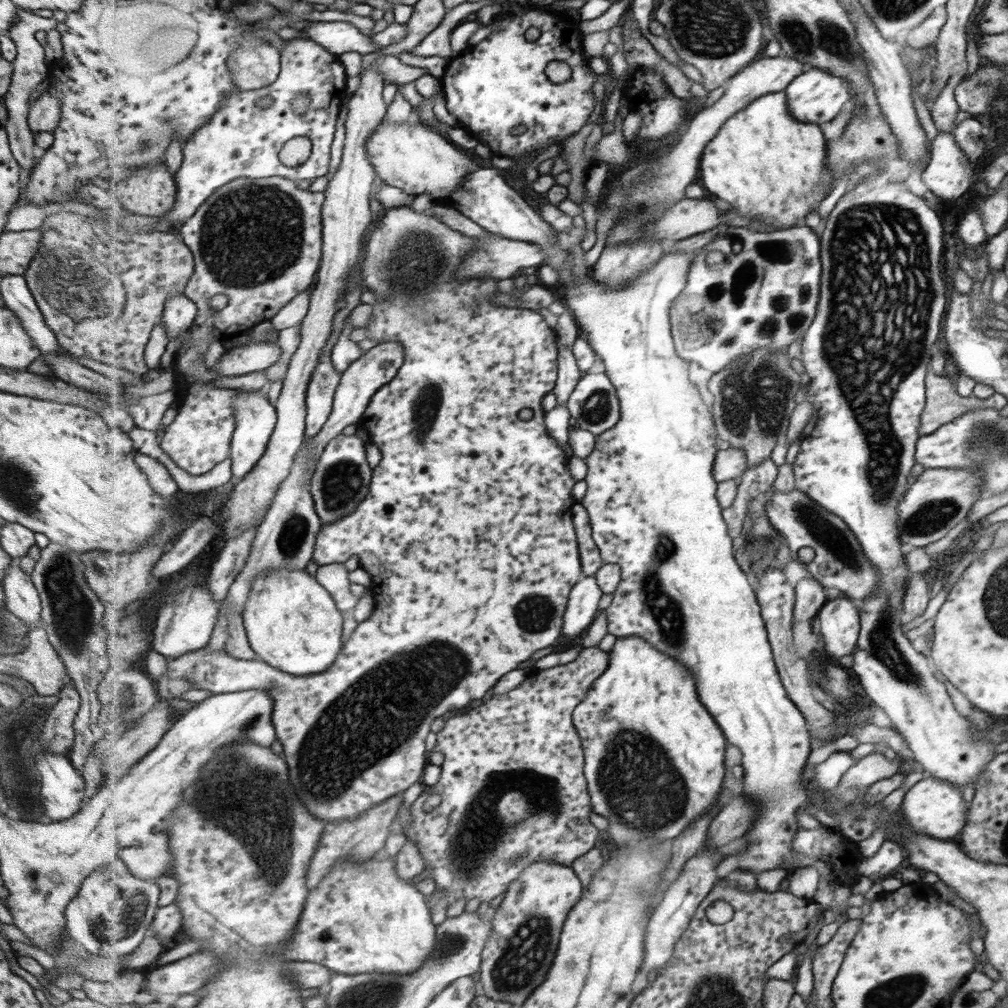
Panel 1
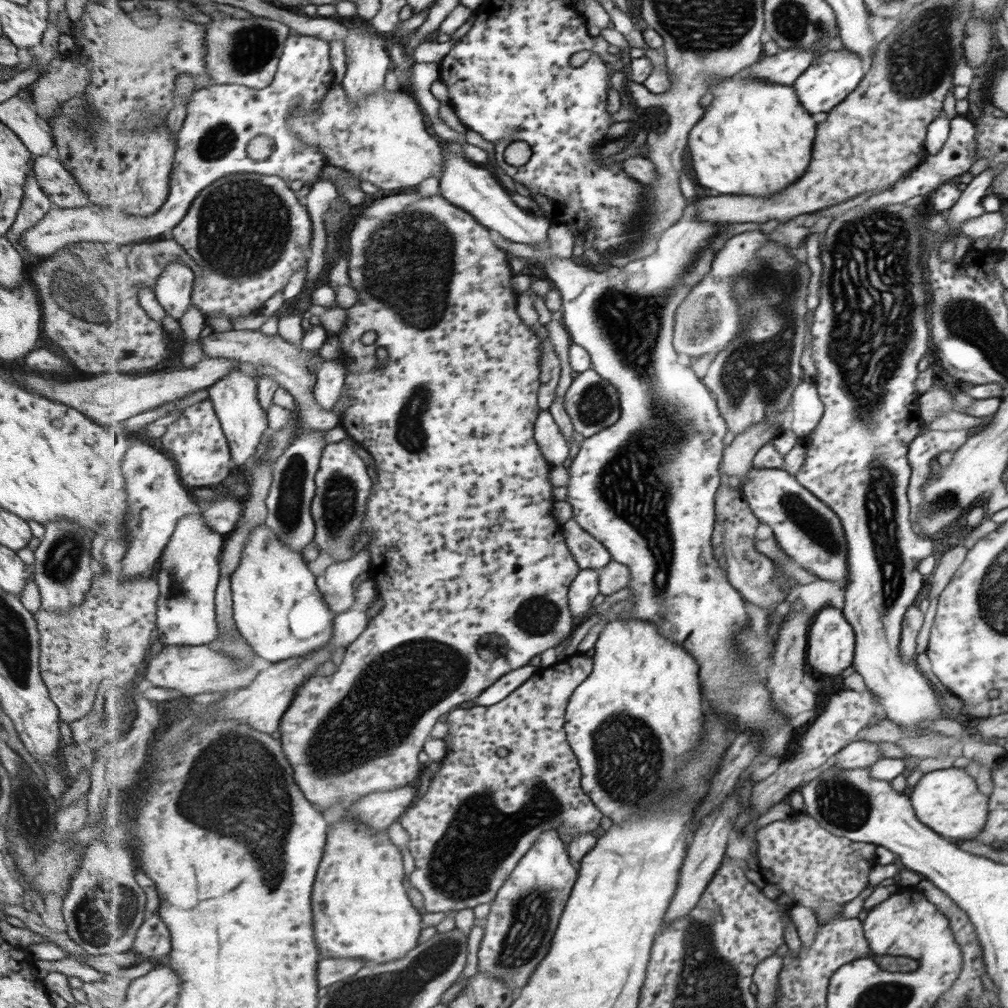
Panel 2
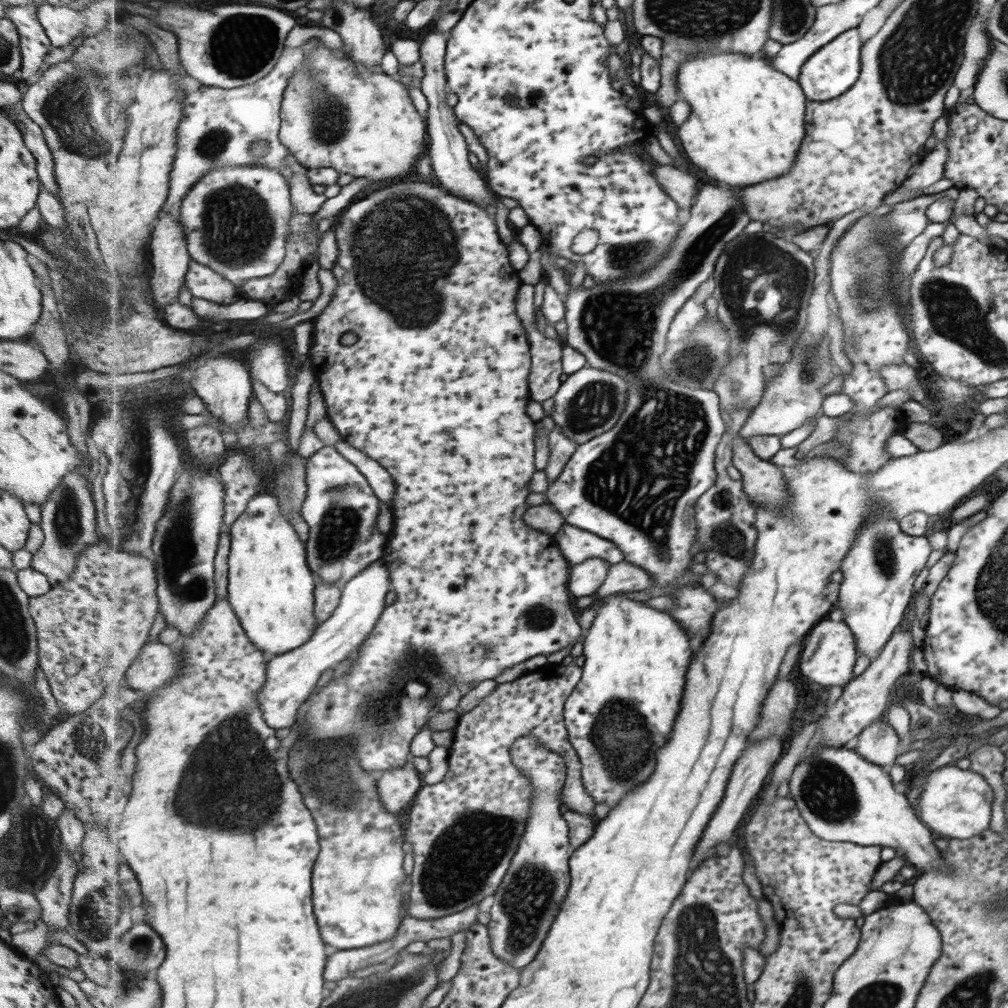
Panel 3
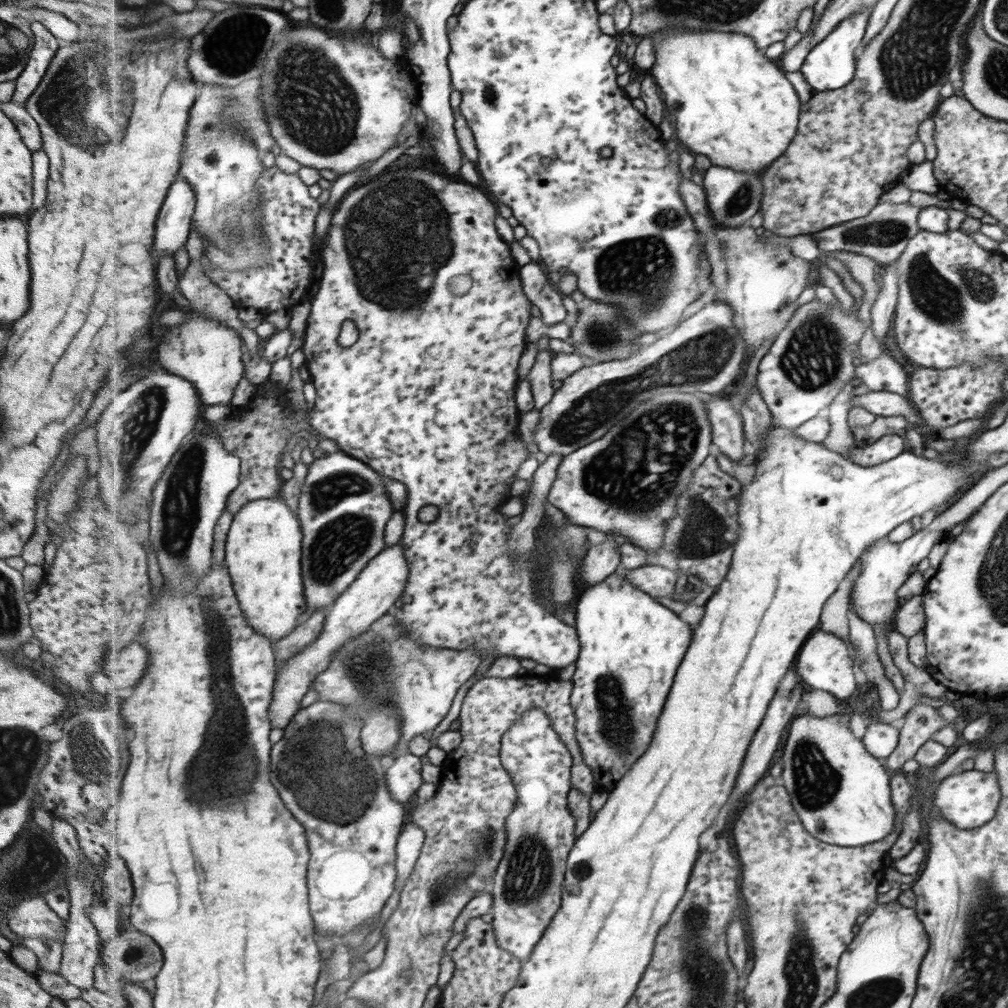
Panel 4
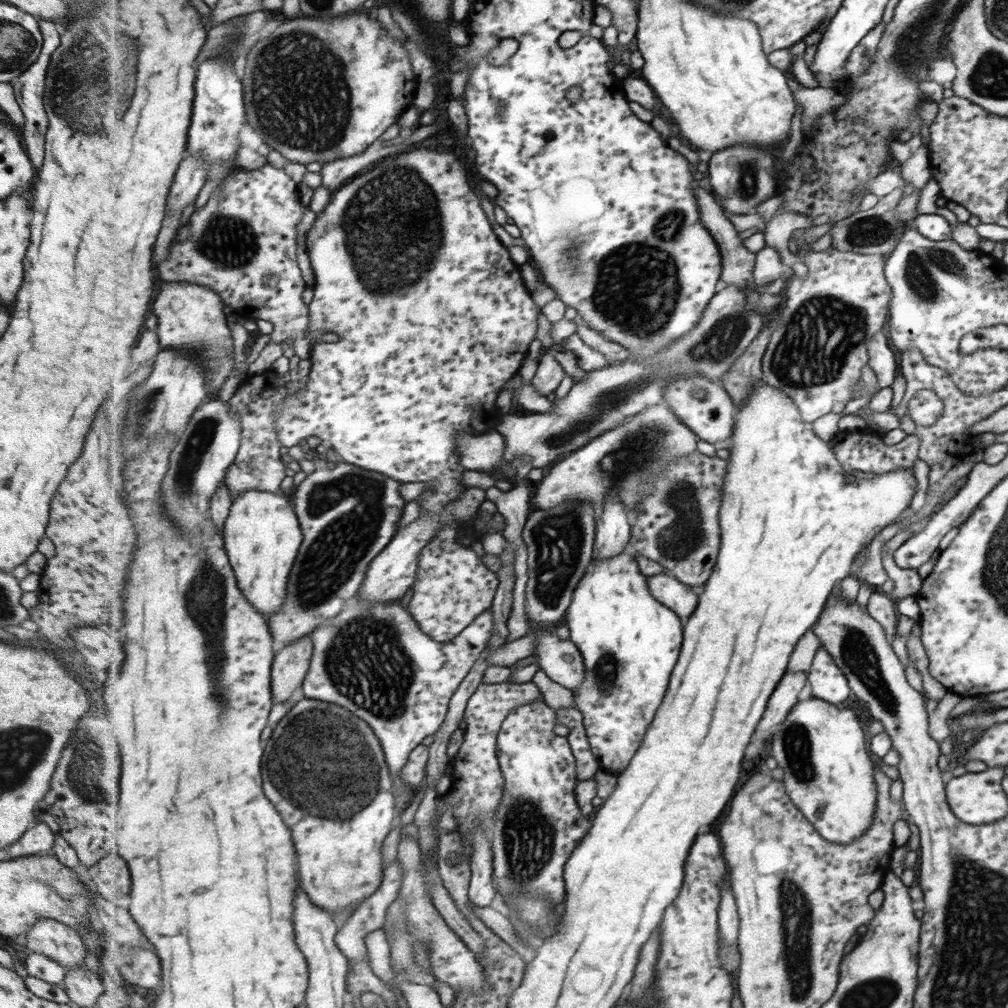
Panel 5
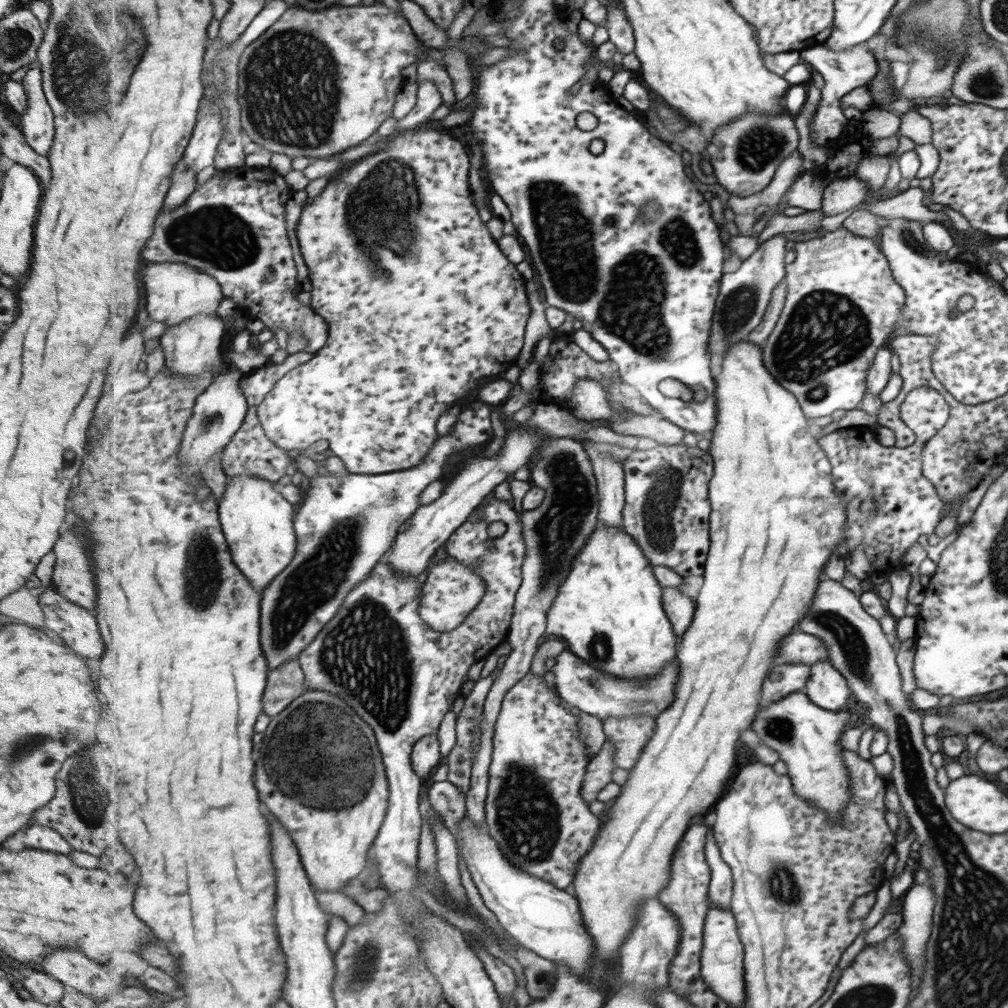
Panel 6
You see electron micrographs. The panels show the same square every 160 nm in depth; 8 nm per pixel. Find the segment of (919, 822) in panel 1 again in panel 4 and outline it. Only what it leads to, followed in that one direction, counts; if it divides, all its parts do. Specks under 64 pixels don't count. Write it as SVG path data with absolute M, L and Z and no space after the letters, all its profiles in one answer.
M956 771L940 779L932 787L932 806L938 813L961 830L974 829L991 822L995 818L995 808L999 800L995 771Z

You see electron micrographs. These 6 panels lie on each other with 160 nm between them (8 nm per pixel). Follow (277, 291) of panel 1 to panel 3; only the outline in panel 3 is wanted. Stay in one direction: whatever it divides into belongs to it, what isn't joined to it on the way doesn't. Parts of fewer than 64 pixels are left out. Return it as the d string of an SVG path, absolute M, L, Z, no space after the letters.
M263 165L214 168L189 192L179 208L192 259L222 274L241 294L248 280L275 274L288 258L288 232L291 228L293 205L289 182L277 169Z

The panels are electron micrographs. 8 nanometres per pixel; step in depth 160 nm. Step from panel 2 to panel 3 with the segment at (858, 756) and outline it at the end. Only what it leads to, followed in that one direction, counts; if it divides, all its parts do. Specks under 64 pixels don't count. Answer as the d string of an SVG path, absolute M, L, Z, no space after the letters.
M880 719L861 730L854 751L873 764L892 765L900 753L899 740L893 728Z

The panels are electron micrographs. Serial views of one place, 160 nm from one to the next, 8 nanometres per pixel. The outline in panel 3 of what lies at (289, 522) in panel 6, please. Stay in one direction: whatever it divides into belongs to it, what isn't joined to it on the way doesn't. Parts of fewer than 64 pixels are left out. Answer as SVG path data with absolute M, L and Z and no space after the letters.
M262 493L248 504L248 510L229 528L232 545L229 555L228 600L240 618L248 638L269 658L281 656L307 644L317 632L316 584L308 563L307 544L299 540L299 534L282 513L275 495Z

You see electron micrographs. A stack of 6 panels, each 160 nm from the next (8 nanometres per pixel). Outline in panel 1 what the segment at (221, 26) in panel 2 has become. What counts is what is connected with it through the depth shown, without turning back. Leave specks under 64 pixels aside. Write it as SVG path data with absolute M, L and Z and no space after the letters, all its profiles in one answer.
M245 37L228 58L239 90L259 90L273 84L281 72L281 52L270 43L261 46Z

